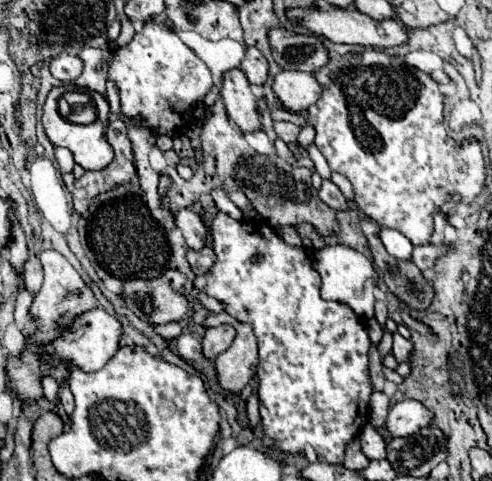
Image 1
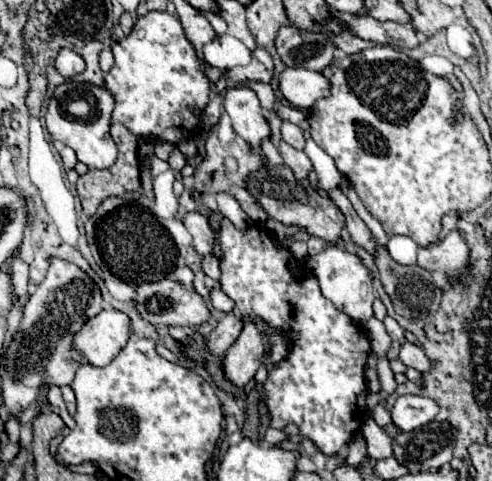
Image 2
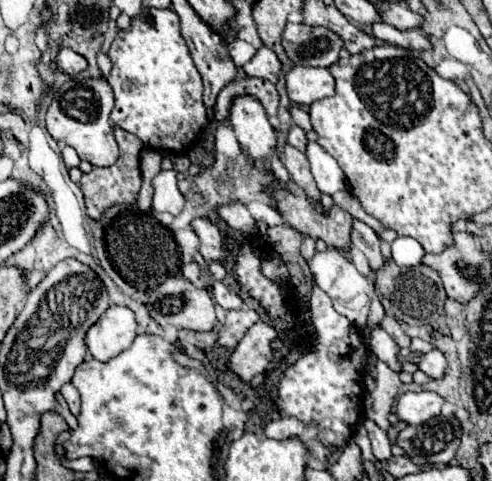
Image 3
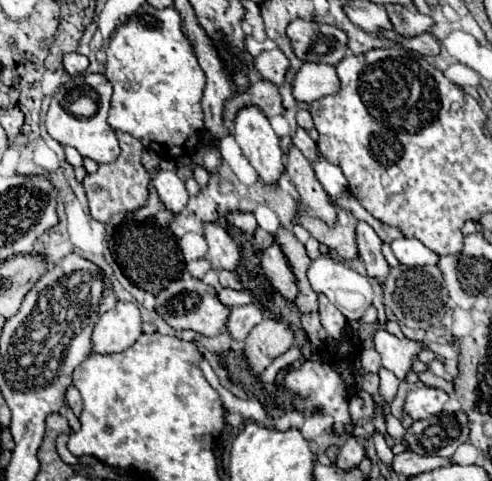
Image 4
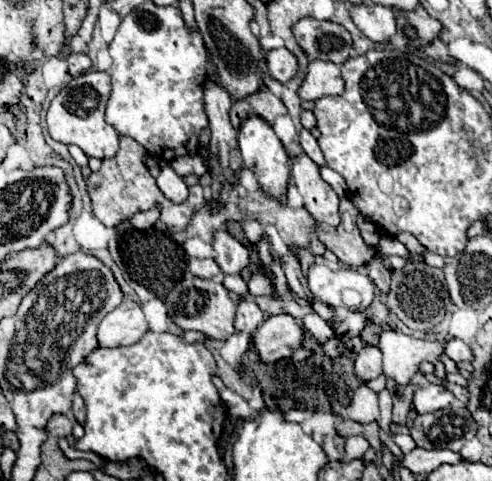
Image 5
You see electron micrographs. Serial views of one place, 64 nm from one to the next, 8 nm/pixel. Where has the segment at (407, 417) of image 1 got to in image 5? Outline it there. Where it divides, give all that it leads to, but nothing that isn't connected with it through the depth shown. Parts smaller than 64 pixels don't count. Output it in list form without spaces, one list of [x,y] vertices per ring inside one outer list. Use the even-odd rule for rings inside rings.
[[[430,384],[426,388],[418,388],[414,394],[414,410],[418,414],[424,412],[436,412],[440,408],[446,408],[454,402],[454,394],[442,386],[442,384]]]

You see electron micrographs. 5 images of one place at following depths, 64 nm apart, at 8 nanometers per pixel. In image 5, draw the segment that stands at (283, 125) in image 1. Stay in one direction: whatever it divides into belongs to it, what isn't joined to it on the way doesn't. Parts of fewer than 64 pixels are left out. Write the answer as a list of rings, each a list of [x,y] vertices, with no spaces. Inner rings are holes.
[[[304,128],[304,130],[300,132],[300,144],[302,144],[304,152],[306,152],[318,166],[326,166],[326,160],[324,160],[324,156],[322,156],[322,150],[320,150],[316,138],[310,134],[310,130]]]

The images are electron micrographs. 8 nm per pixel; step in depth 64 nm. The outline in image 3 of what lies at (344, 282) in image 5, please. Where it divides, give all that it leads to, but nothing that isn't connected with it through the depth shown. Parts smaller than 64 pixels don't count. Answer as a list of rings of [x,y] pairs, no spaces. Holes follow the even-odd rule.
[[[328,248],[326,252],[318,252],[308,264],[310,264],[314,284],[318,288],[322,288],[332,298],[336,312],[346,316],[356,328],[364,328],[368,308],[370,308],[370,302],[374,298],[374,284],[364,274],[360,274],[354,268],[354,264],[348,262],[346,256],[342,252],[338,252],[336,248]]]

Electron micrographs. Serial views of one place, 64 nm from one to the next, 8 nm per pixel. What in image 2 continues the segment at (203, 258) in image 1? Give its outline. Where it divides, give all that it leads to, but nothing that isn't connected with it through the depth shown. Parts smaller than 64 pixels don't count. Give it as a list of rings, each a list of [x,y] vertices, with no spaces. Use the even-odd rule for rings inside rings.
[[[216,256],[202,258],[202,266],[204,266],[208,278],[212,278],[212,280],[218,280],[220,278],[220,260]]]

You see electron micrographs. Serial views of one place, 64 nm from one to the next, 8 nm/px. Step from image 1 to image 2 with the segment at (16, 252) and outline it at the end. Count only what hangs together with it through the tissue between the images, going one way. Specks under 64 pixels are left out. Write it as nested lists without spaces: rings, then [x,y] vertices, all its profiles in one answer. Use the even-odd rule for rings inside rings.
[[[14,254],[14,258],[12,258],[12,282],[14,282],[14,294],[20,302],[20,306],[24,306],[24,302],[30,296],[26,290],[26,286],[28,286],[28,264],[24,264],[18,258],[18,254]]]

